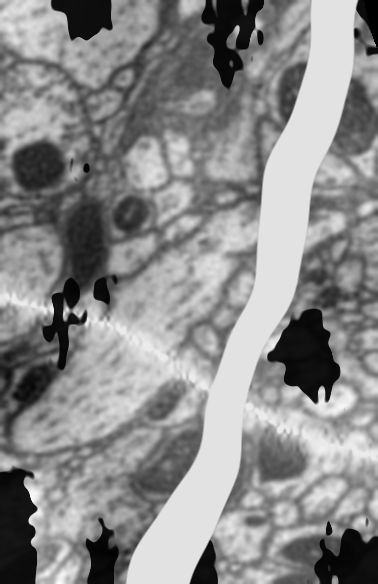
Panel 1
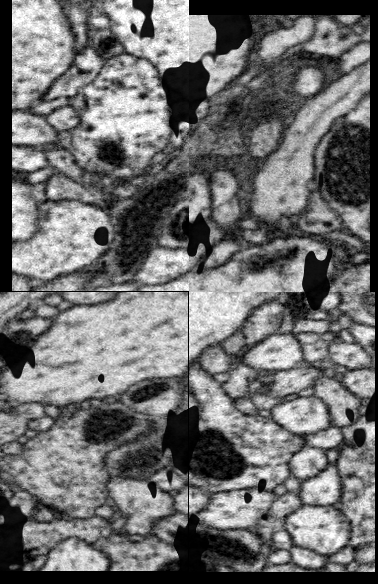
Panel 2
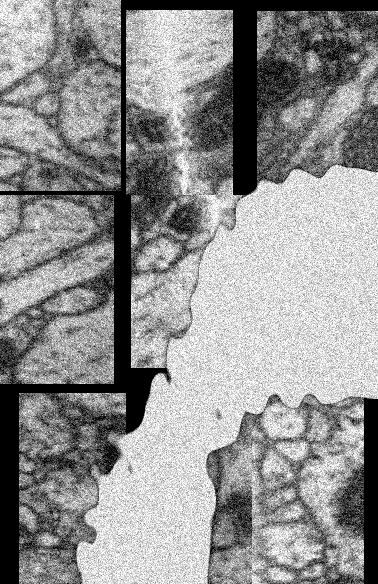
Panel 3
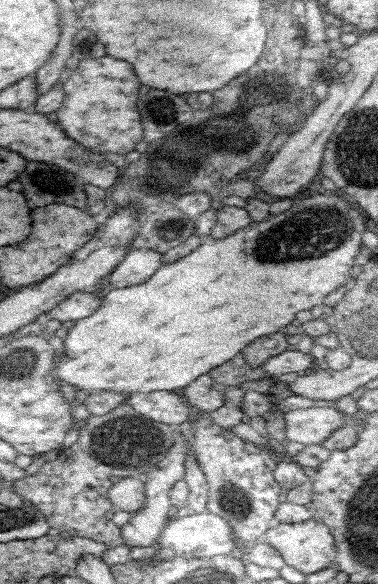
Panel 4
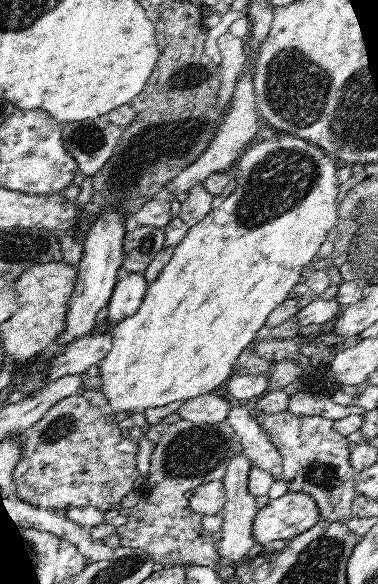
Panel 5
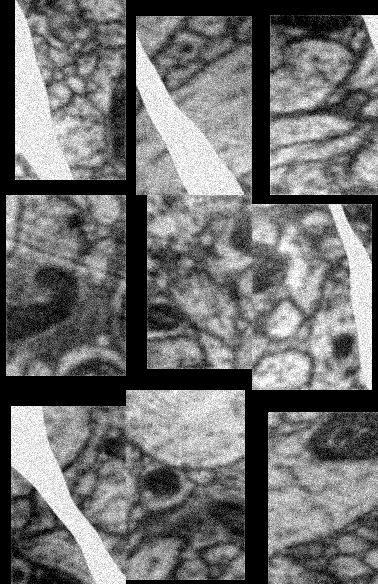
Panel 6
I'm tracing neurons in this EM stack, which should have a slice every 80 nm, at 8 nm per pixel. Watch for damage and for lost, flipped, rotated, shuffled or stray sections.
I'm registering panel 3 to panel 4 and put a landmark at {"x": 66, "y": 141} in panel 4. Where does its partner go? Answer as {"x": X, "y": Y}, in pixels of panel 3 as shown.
{"x": 66, "y": 140}

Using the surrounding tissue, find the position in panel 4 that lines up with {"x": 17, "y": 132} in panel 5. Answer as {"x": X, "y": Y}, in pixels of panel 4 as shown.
{"x": 94, "y": 77}

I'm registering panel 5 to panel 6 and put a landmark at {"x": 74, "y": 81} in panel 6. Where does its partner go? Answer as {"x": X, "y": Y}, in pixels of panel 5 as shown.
{"x": 365, "y": 440}

